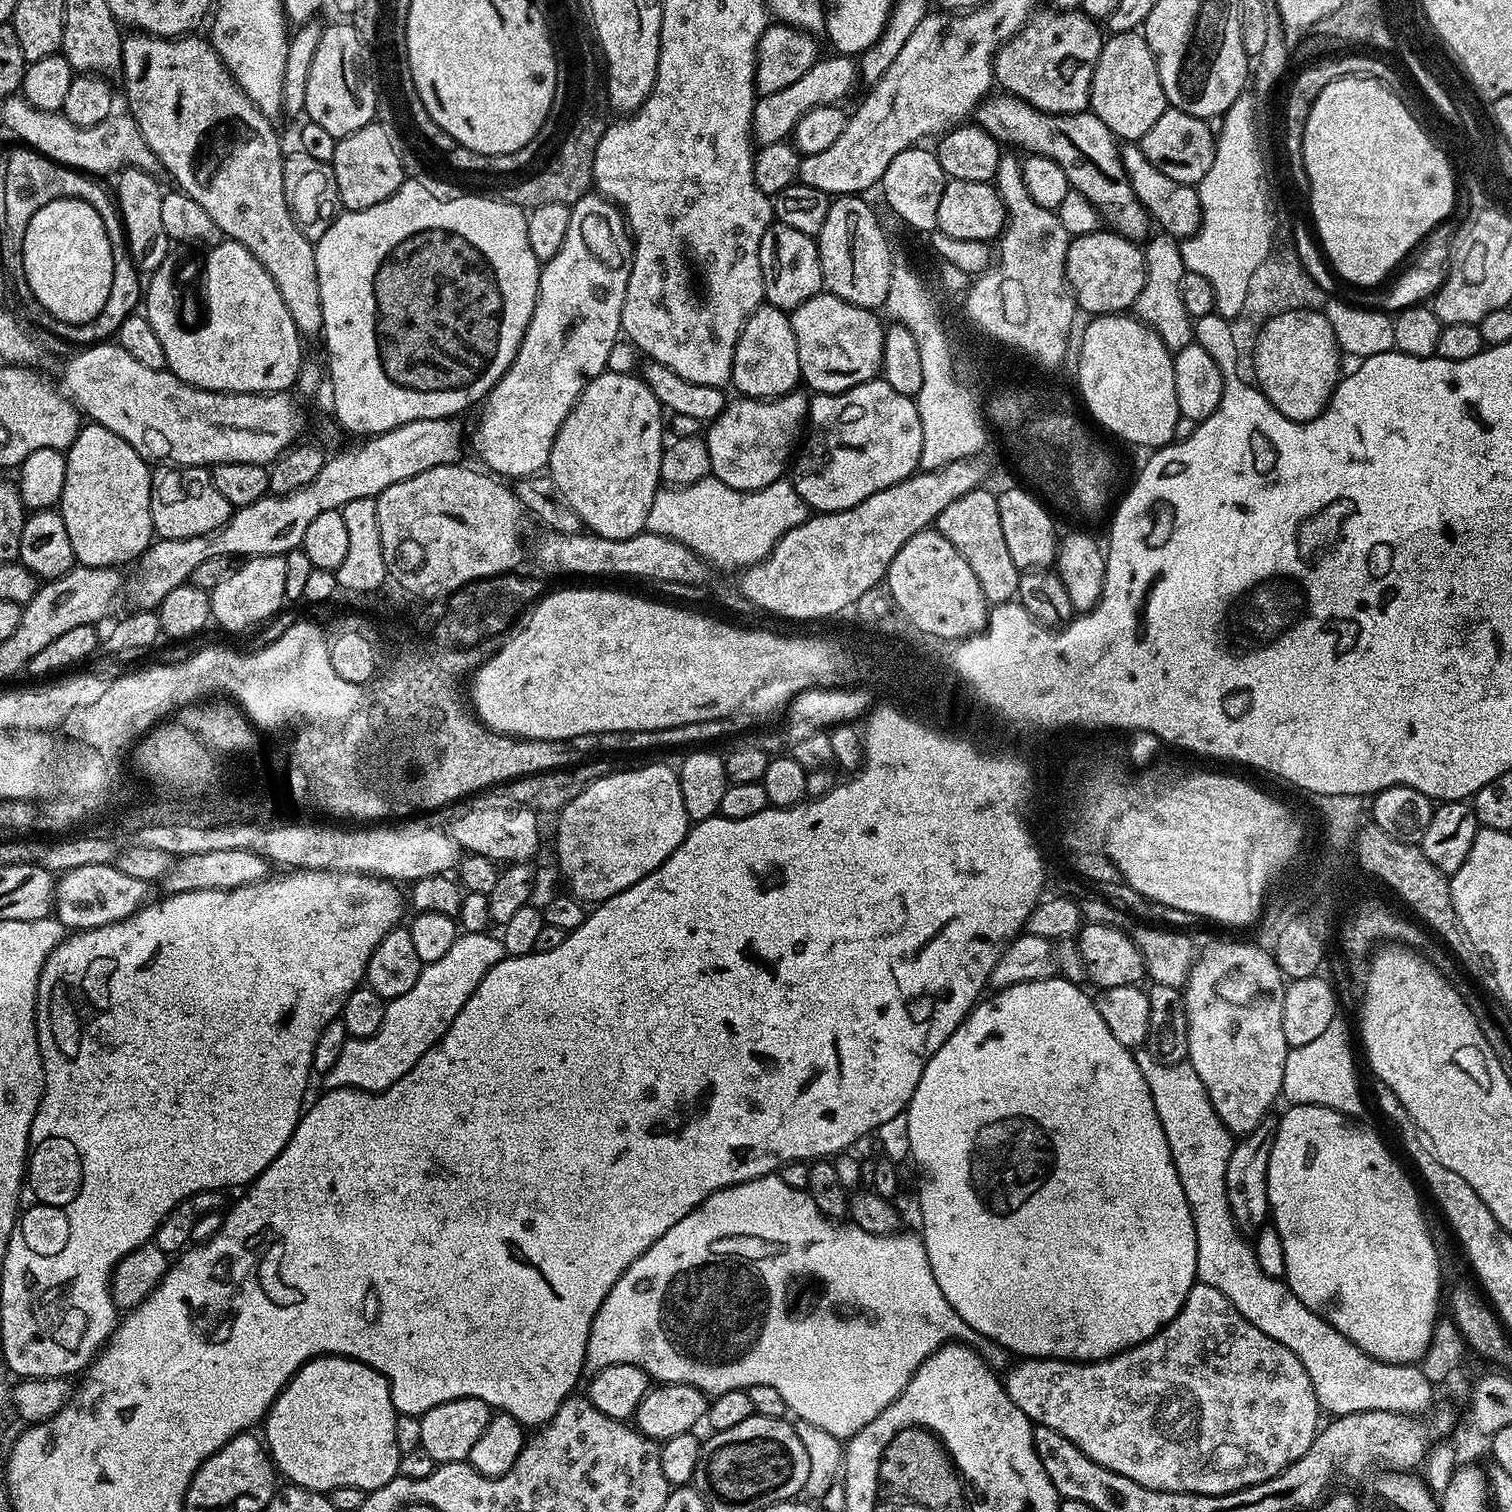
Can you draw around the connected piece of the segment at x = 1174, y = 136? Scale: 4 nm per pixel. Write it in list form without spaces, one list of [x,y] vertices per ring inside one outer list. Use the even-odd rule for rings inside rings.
[[[1170,106],[1162,114],[1162,118],[1158,118],[1158,122],[1154,122],[1150,130],[1146,130],[1146,134],[1138,143],[1142,154],[1146,154],[1150,163],[1158,166],[1162,174],[1174,178],[1174,182],[1195,186],[1202,178],[1206,178],[1206,170],[1210,170],[1210,162],[1214,162],[1216,136],[1212,126],[1207,120]]]

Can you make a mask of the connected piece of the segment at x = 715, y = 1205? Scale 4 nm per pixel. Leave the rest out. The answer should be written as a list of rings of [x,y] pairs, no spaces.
[[[773,1174],[771,1176],[763,1176],[762,1178],[754,1178],[750,1182],[735,1184],[729,1188],[720,1188],[714,1194],[710,1194],[710,1198],[706,1198],[693,1212],[686,1214],[686,1218],[682,1218],[682,1222],[674,1222],[674,1226],[670,1226],[670,1230],[666,1230],[666,1234],[662,1234],[662,1238],[658,1238],[658,1242],[654,1242],[654,1246],[650,1246],[650,1250],[643,1252],[642,1255],[626,1269],[622,1274],[622,1278],[618,1278],[618,1282],[614,1282],[614,1290],[610,1290],[610,1294],[606,1294],[602,1306],[590,1326],[590,1338],[586,1346],[586,1358],[584,1362],[585,1365],[592,1370],[605,1368],[606,1366],[614,1366],[615,1364],[633,1364],[634,1366],[643,1368],[653,1381],[659,1382],[660,1384],[689,1384],[695,1388],[701,1388],[709,1397],[720,1396],[723,1392],[738,1390],[739,1388],[747,1390],[750,1386],[770,1386],[773,1390],[778,1390],[778,1394],[782,1394],[782,1399],[785,1400],[789,1413],[791,1413],[796,1420],[810,1422],[810,1426],[818,1426],[819,1429],[826,1430],[826,1434],[830,1434],[842,1442],[847,1442],[851,1440],[854,1434],[858,1434],[858,1430],[862,1430],[862,1426],[874,1422],[874,1418],[878,1418],[878,1414],[882,1414],[882,1410],[886,1410],[886,1406],[890,1406],[890,1402],[894,1402],[894,1398],[898,1398],[898,1394],[902,1394],[902,1390],[906,1390],[910,1378],[914,1378],[918,1366],[922,1366],[922,1362],[926,1362],[926,1358],[930,1358],[930,1354],[937,1352],[942,1345],[953,1342],[959,1342],[969,1346],[978,1345],[980,1356],[993,1370],[1004,1370],[1009,1367],[1010,1353],[1008,1349],[1002,1347],[1000,1344],[996,1344],[992,1340],[982,1339],[969,1324],[962,1322],[962,1318],[958,1318],[954,1306],[950,1306],[950,1302],[946,1302],[946,1297],[942,1295],[942,1290],[938,1290],[938,1282],[934,1282],[934,1274],[930,1270],[930,1258],[926,1258],[926,1246],[924,1245],[923,1239],[921,1239],[917,1233],[915,1236],[912,1232],[901,1230],[891,1232],[888,1236],[879,1236],[878,1234],[870,1234],[866,1230],[862,1230],[857,1224],[832,1220],[829,1216],[824,1216],[822,1210],[818,1210],[818,1206],[814,1206],[814,1198],[808,1195],[807,1191],[795,1189],[787,1185],[779,1174]]]

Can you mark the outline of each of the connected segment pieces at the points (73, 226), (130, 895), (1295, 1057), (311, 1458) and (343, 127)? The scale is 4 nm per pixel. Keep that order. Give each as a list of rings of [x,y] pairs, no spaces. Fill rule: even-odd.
[[[73,197],[47,202],[30,218],[22,247],[25,280],[53,318],[70,324],[84,324],[98,318],[114,280],[113,243],[94,206]]]
[[[115,864],[84,865],[63,873],[56,882],[55,919],[66,930],[83,930],[113,924],[133,916],[149,903],[149,881],[130,878]]]
[[[1338,1018],[1334,1022],[1330,1022],[1330,1026],[1326,1026],[1326,1030],[1318,1038],[1312,1039],[1307,1046],[1298,1046],[1297,1048],[1289,1048],[1288,1057],[1286,1058],[1286,1074],[1282,1078],[1282,1086],[1284,1087],[1282,1096],[1289,1105],[1294,1104],[1317,1104],[1318,1106],[1326,1106],[1327,1108],[1333,1108],[1339,1112],[1344,1113],[1345,1116],[1351,1116],[1353,1118],[1359,1117],[1359,1112],[1364,1108],[1364,1100],[1360,1097],[1360,1084],[1356,1081],[1356,1060],[1352,1057],[1352,1040],[1354,1044],[1354,1036],[1348,1033],[1348,1024],[1344,1021],[1344,1018]]]
[[[315,1356],[307,1360],[295,1374],[292,1381],[276,1395],[276,1401],[268,1407],[268,1415],[262,1421],[262,1439],[267,1447],[269,1456],[272,1457],[273,1465],[281,1477],[287,1483],[306,1486],[306,1490],[331,1494],[335,1488],[342,1486],[358,1486],[366,1494],[375,1490],[378,1486],[386,1486],[399,1473],[401,1452],[394,1442],[394,1422],[397,1418],[397,1411],[392,1404],[392,1391],[388,1380],[378,1370],[374,1370],[368,1364],[357,1360],[348,1360],[345,1356]]]
[[[351,23],[332,24],[324,28],[318,50],[314,50],[314,62],[310,62],[304,112],[307,119],[318,122],[318,126],[338,138],[354,134],[354,130],[362,130],[362,126],[377,119],[375,90],[365,72],[362,46]]]

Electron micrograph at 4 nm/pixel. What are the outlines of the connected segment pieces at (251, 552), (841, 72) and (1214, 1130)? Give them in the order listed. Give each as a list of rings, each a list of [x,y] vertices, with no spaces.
[[[443,416],[442,418],[418,418],[414,422],[406,422],[402,426],[398,426],[394,430],[389,432],[382,432],[379,436],[374,436],[365,439],[357,448],[348,448],[345,452],[340,452],[337,456],[329,455],[324,461],[322,470],[318,474],[318,478],[314,478],[314,482],[310,482],[306,486],[302,486],[298,490],[294,490],[290,494],[285,496],[274,496],[266,495],[262,497],[258,502],[250,502],[250,506],[245,508],[237,508],[233,511],[233,514],[229,520],[226,521],[222,527],[218,530],[214,530],[210,534],[200,534],[198,536],[191,536],[190,538],[174,538],[173,540],[162,540],[159,538],[153,539],[152,543],[149,544],[146,551],[144,551],[143,556],[140,557],[138,563],[135,565],[136,573],[132,576],[132,581],[127,581],[126,584],[126,600],[132,603],[131,607],[136,610],[156,610],[159,609],[162,598],[166,598],[166,594],[170,594],[170,590],[174,590],[178,586],[189,583],[194,574],[194,570],[198,570],[198,566],[202,566],[202,562],[207,562],[210,558],[222,558],[223,556],[234,556],[237,558],[251,558],[253,556],[283,556],[287,557],[288,552],[292,552],[303,545],[304,539],[306,538],[306,530],[310,527],[310,522],[314,522],[314,518],[318,518],[318,514],[322,514],[326,510],[339,510],[346,506],[346,502],[354,502],[354,498],[375,498],[382,494],[382,490],[386,490],[390,486],[394,486],[394,482],[406,482],[406,478],[414,478],[414,474],[418,474],[422,470],[434,470],[434,466],[446,466],[447,464],[458,464],[461,463],[462,457],[460,456],[466,452],[466,428],[460,425],[461,421],[456,418],[449,418]]]
[[[831,54],[817,59],[816,65],[798,82],[786,86],[786,90],[778,90],[769,96],[761,95],[756,101],[754,113],[754,140],[757,145],[778,144],[787,141],[795,133],[796,123],[810,110],[822,108],[827,104],[839,105],[858,84],[858,64],[853,57]]]
[[[1147,1047],[1135,1049],[1134,1055],[1138,1062],[1138,1070],[1142,1070],[1142,1078],[1146,1078],[1146,1086],[1150,1086],[1150,1094],[1154,1098],[1154,1110],[1158,1110],[1158,1122],[1162,1122],[1162,1130],[1166,1130],[1166,1142],[1170,1142],[1170,1154],[1174,1158],[1174,1166],[1178,1170],[1178,1178],[1182,1182],[1182,1190],[1186,1190],[1186,1202],[1190,1202],[1190,1214],[1194,1218],[1194,1234],[1196,1235],[1196,1278],[1206,1286],[1214,1286],[1246,1322],[1258,1326],[1262,1334],[1270,1334],[1274,1342],[1282,1342],[1286,1350],[1290,1350],[1306,1366],[1306,1374],[1310,1374],[1310,1382],[1314,1386],[1314,1394],[1318,1398],[1321,1409],[1333,1417],[1346,1414],[1358,1414],[1370,1410],[1390,1410],[1391,1412],[1407,1412],[1420,1414],[1423,1408],[1432,1404],[1434,1386],[1422,1374],[1416,1364],[1387,1364],[1381,1360],[1370,1358],[1354,1342],[1350,1342],[1334,1326],[1330,1326],[1318,1314],[1314,1314],[1288,1288],[1283,1279],[1274,1280],[1262,1274],[1262,1266],[1258,1266],[1256,1249],[1248,1244],[1240,1227],[1234,1222],[1230,1202],[1226,1194],[1226,1162],[1230,1162],[1230,1154],[1234,1137],[1227,1126],[1218,1118],[1210,1098],[1206,1094],[1206,1086],[1202,1086],[1202,1078],[1192,1065],[1185,1062],[1166,1066],[1149,1054]]]

